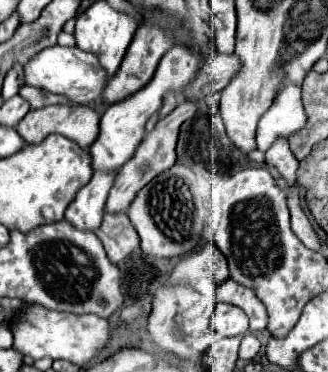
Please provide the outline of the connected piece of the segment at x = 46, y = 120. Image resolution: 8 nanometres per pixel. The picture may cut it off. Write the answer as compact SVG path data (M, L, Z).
M46 106L42 110L28 112L16 126L26 144L38 144L50 134L62 134L74 140L82 150L88 150L96 140L100 128L100 116L88 106Z

